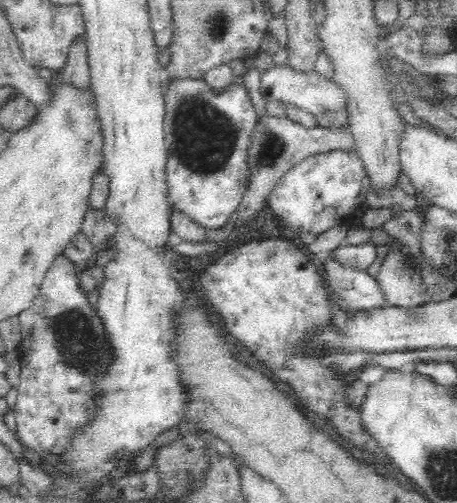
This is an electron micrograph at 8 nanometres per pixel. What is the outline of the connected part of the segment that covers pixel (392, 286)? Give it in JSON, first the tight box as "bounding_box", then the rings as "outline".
{"bounding_box":[376,237,429,307],"outline":[[[395,237],[389,238],[387,242],[387,254],[379,262],[379,272],[376,277],[384,292],[385,305],[412,307],[429,300],[427,285],[423,282],[419,269],[411,260],[405,243]]]}

